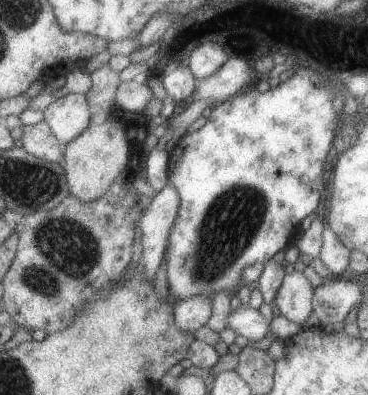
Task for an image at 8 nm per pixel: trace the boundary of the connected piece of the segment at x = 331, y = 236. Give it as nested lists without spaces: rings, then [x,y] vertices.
[[[327,220],[324,225],[323,244],[319,258],[330,270],[332,277],[345,277],[349,272],[350,250],[331,230]]]

